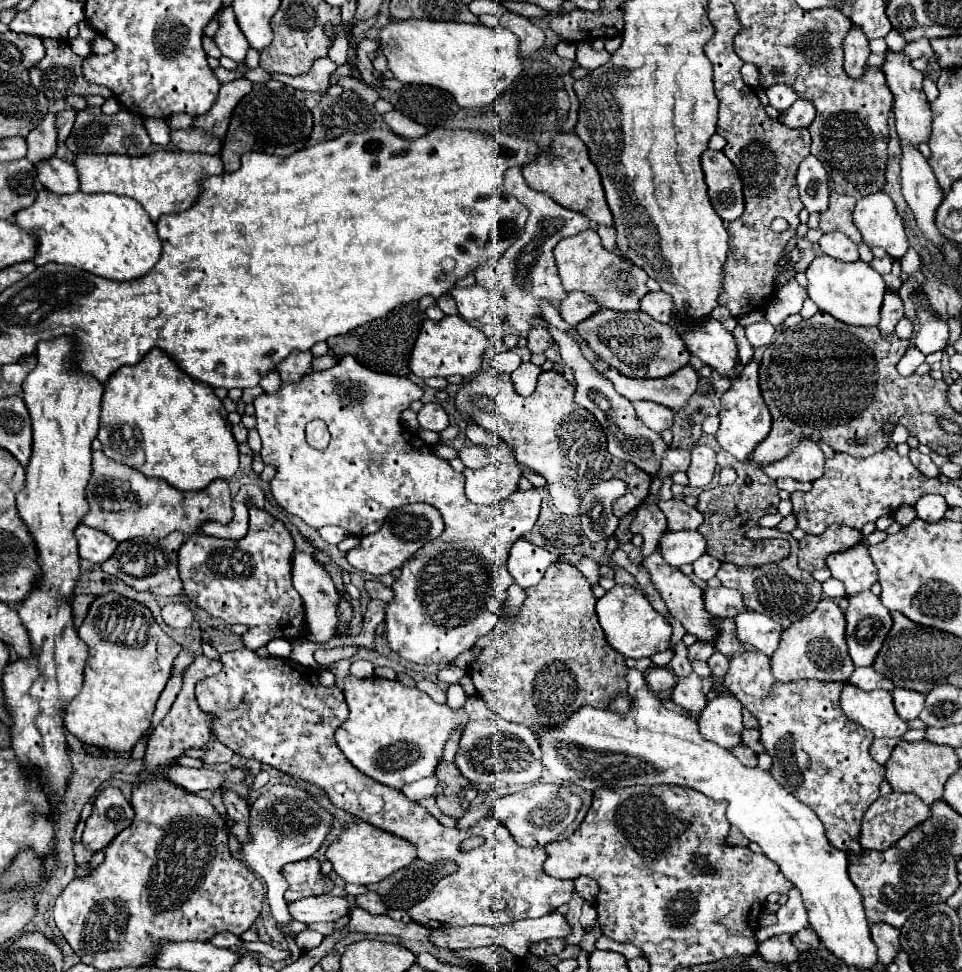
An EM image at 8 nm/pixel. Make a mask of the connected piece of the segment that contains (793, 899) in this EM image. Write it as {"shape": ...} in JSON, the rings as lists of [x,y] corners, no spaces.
{"shape":[[[797,888],[789,890],[789,900],[787,900],[787,904],[783,904],[777,910],[777,918],[779,918],[779,922],[775,926],[767,926],[767,928],[757,930],[759,940],[767,940],[779,932],[797,934],[801,928],[807,926],[807,910],[801,902],[801,894]]]}

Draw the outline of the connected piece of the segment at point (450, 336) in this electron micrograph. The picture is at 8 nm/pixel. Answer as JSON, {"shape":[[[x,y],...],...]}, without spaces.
{"shape":[[[445,316],[439,322],[433,322],[427,318],[423,322],[417,342],[413,346],[409,368],[415,376],[421,376],[421,378],[429,378],[429,376],[447,378],[453,374],[469,376],[469,374],[479,372],[479,368],[483,364],[483,354],[489,346],[491,346],[491,342],[487,340],[487,336],[479,328],[465,322],[461,316]]]}

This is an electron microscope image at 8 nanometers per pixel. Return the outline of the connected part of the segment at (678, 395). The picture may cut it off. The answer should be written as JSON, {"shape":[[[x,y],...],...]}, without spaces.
{"shape":[[[691,364],[679,368],[671,378],[627,378],[611,368],[605,376],[621,396],[629,400],[649,400],[671,410],[685,408],[699,382],[697,370]]]}

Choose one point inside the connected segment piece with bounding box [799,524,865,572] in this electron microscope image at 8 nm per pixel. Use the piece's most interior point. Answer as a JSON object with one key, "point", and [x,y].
{"point":[814,549]}

